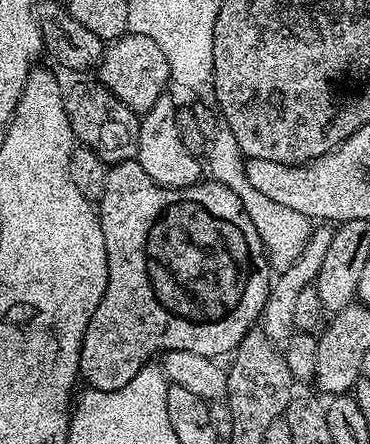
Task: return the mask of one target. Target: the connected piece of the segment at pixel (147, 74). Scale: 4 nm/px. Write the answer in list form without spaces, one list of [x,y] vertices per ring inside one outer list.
[[[128,32],[124,37],[118,37],[115,41],[106,44],[105,53],[95,69],[96,76],[101,84],[117,96],[131,111],[143,115],[166,92],[165,84],[170,84],[169,64],[159,51],[155,39],[147,39],[147,35]]]

